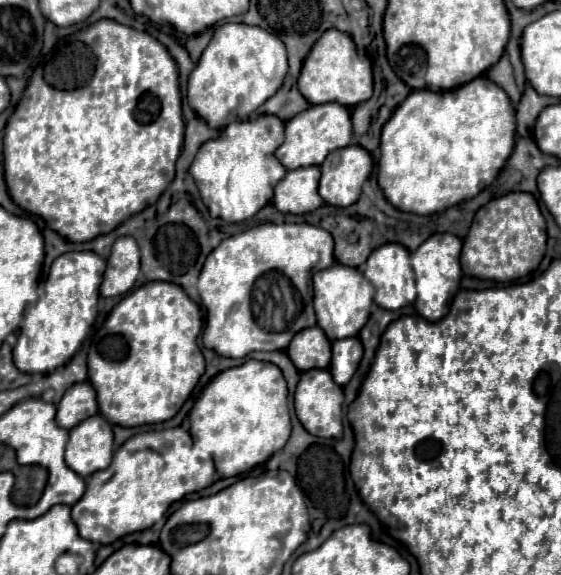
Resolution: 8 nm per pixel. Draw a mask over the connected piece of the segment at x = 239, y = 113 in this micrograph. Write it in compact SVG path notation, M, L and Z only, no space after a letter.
M227 22L219 26L189 74L187 102L213 128L233 120L245 120L257 106L271 98L287 74L285 44L267 30L249 24Z

